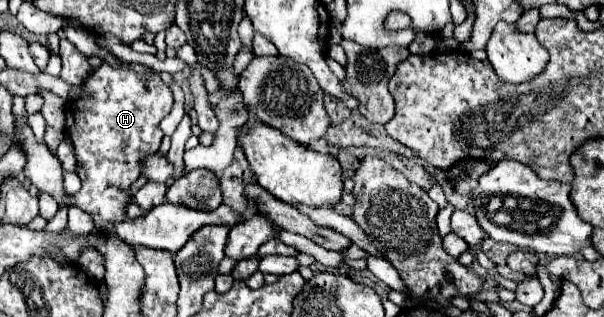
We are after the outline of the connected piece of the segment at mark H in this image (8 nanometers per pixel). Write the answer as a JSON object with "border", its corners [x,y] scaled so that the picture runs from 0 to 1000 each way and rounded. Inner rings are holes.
{"border":[[[177,196],[167,202],[164,221],[151,227],[141,252],[141,309],[111,322],[111,391],[108,416],[121,448],[124,492],[127,492],[127,549],[137,574],[134,599],[121,618],[124,650],[141,662],[154,681],[157,719],[177,719],[184,700],[207,694],[207,650],[217,637],[217,618],[210,612],[214,587],[230,562],[230,505],[240,486],[253,486],[267,454],[267,404],[263,385],[273,372],[286,341],[286,297],[270,265],[263,233],[257,233],[250,252],[237,246],[237,208],[233,202],[204,202],[204,215],[184,215]]]}

